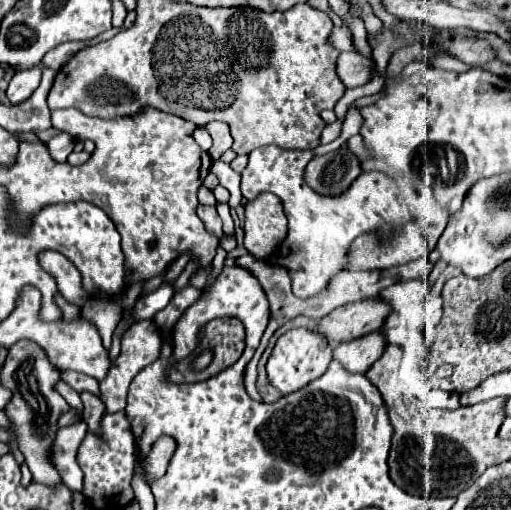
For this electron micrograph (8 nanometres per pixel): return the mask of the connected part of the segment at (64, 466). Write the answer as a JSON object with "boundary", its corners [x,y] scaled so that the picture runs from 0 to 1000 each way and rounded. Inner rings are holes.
{"boundary":[[[162,822],[149,831],[119,839],[110,849],[106,871],[98,878],[98,902],[106,910],[106,918],[114,922],[121,945],[141,961],[160,969],[160,922],[149,910],[149,886],[153,875],[160,869],[170,835]]]}

